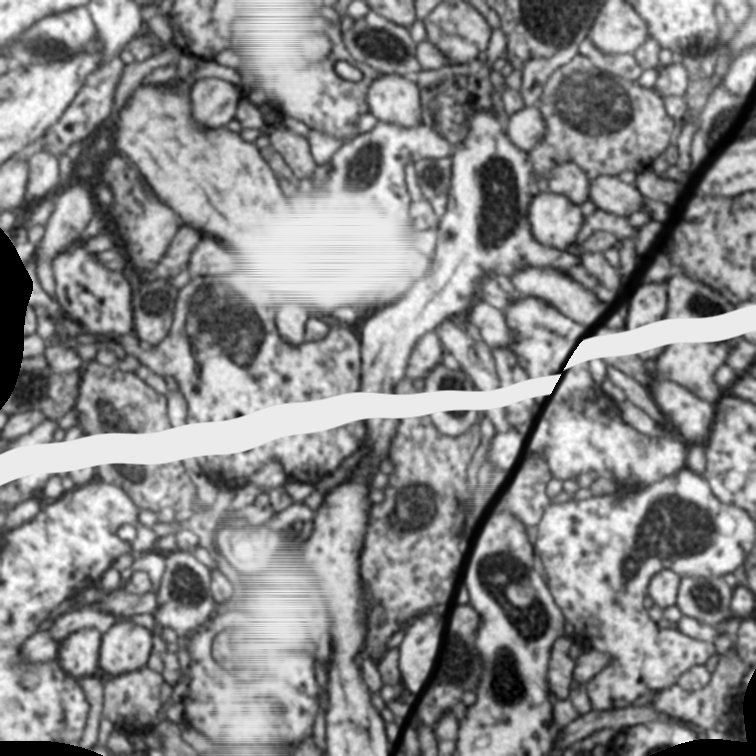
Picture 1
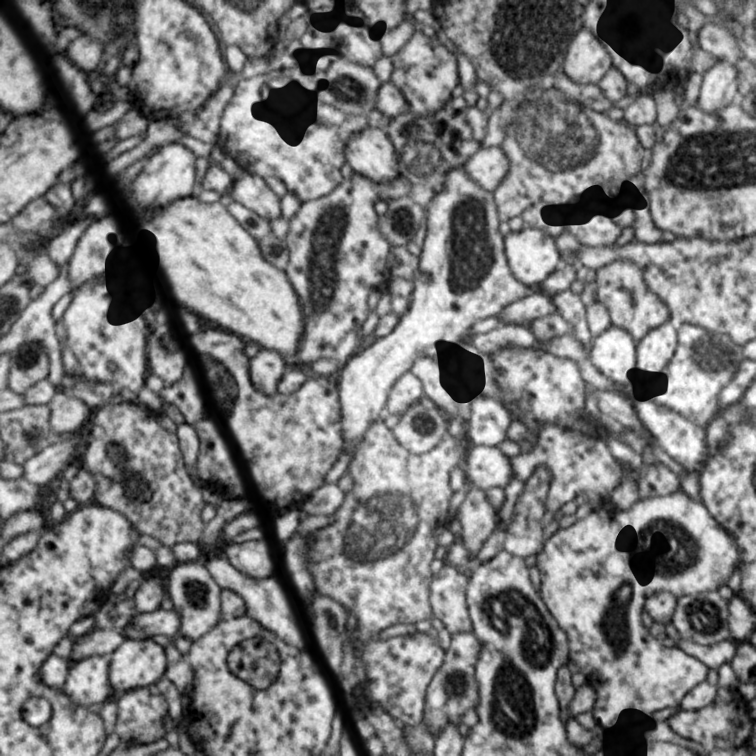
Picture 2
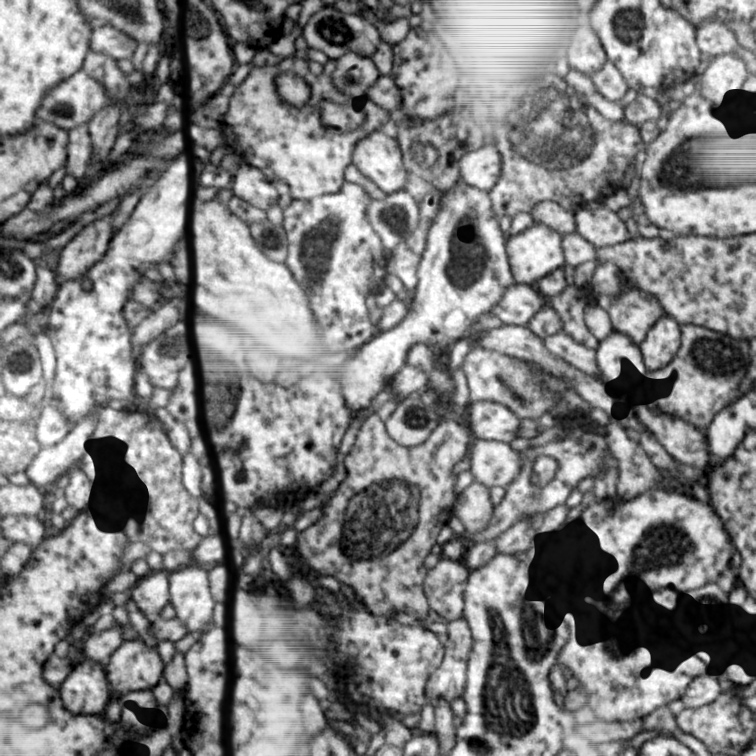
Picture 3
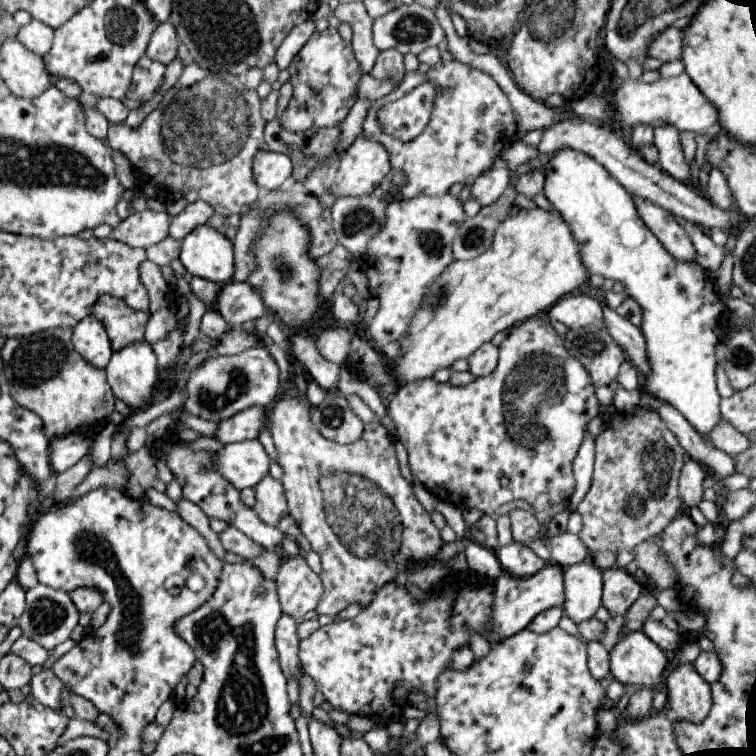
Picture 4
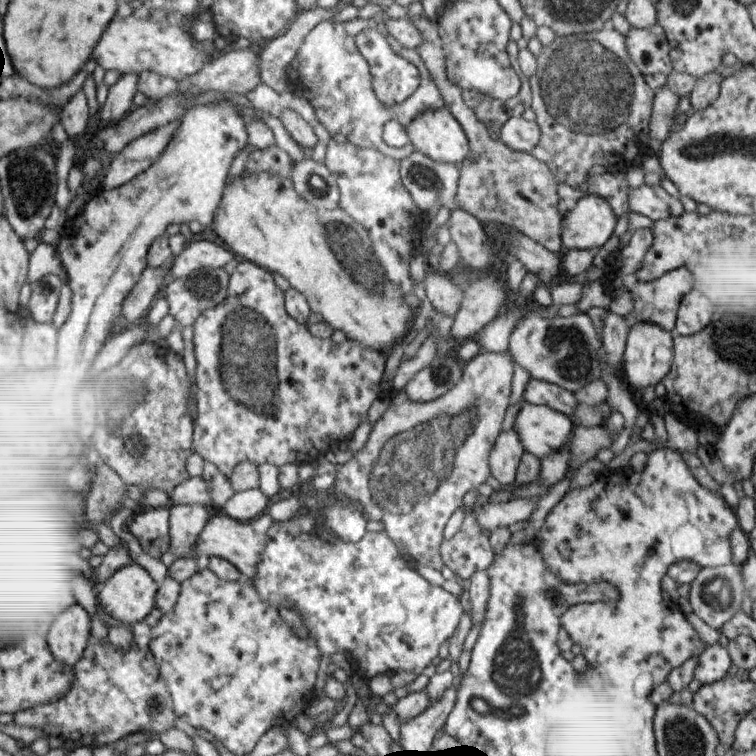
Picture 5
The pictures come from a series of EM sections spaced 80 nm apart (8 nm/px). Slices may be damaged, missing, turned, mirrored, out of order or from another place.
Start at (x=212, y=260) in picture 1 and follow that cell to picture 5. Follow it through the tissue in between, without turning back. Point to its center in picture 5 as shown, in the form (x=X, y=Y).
(x=202, y=254)

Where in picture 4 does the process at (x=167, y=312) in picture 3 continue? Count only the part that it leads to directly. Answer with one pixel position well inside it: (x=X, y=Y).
(x=629, y=336)

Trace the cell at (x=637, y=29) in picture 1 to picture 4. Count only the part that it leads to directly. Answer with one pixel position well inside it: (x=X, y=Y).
(x=163, y=48)

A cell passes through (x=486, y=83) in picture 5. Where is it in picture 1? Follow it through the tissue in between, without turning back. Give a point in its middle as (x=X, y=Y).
(x=456, y=28)

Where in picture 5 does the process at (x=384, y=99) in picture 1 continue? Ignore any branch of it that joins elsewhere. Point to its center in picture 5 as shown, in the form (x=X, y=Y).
(x=435, y=132)

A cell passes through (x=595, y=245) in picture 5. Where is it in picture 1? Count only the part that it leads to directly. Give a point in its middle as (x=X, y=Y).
(x=554, y=221)

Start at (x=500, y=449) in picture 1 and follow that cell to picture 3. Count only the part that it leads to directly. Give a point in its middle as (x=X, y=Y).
(x=495, y=464)

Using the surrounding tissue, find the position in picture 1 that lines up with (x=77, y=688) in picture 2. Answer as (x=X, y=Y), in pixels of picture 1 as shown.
(x=69, y=660)

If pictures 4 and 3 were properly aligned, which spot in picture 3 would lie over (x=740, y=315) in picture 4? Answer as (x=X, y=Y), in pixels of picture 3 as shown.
(x=24, y=315)

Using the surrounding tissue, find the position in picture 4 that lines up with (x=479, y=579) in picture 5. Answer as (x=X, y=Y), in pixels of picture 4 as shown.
(x=287, y=618)

